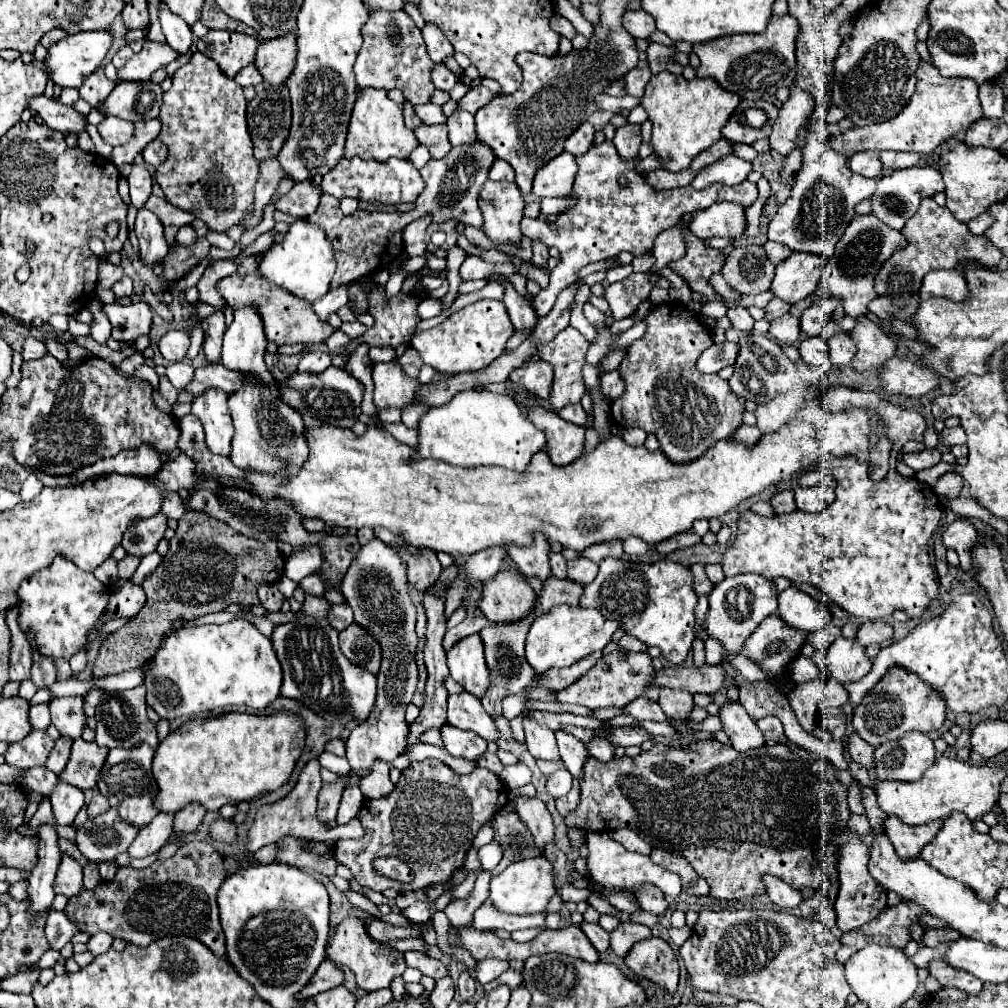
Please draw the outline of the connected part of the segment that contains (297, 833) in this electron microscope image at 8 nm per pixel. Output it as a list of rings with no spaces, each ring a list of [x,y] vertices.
[[[312,759],[300,773],[296,787],[292,789],[292,793],[274,803],[274,805],[264,805],[260,807],[260,811],[256,813],[254,825],[250,827],[248,833],[248,849],[254,853],[258,849],[262,849],[268,843],[280,841],[284,837],[296,837],[296,839],[316,839],[316,841],[336,841],[336,839],[360,839],[365,831],[358,819],[353,818],[347,824],[336,826],[329,830],[326,825],[318,823],[316,819],[316,805],[318,805],[318,791],[322,787],[322,779],[320,779],[320,763],[316,759]]]

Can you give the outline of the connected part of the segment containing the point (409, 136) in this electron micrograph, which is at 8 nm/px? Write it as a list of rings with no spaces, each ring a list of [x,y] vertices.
[[[364,89],[358,93],[354,103],[348,139],[346,139],[346,159],[360,157],[360,159],[374,159],[374,161],[388,161],[390,157],[406,159],[414,147],[418,147],[418,139],[414,133],[404,125],[402,105],[388,99],[384,89]]]

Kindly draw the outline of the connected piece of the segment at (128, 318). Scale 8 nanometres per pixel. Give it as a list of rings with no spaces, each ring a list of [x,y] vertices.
[[[134,301],[128,307],[122,305],[102,305],[102,311],[112,323],[112,337],[120,341],[134,341],[140,335],[150,333],[152,311],[144,301]]]

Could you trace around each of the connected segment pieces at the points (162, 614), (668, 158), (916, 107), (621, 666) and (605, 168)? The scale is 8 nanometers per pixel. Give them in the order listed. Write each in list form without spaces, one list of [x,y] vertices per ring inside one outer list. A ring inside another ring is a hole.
[[[188,511],[178,521],[176,535],[170,539],[170,549],[164,555],[162,563],[156,567],[154,573],[150,573],[142,581],[142,589],[146,593],[144,607],[140,609],[140,613],[136,617],[128,619],[128,623],[124,627],[110,633],[102,641],[102,647],[100,647],[100,651],[98,651],[96,659],[94,659],[92,677],[102,679],[106,675],[124,673],[124,671],[130,671],[134,667],[144,665],[158,651],[162,637],[172,627],[180,625],[182,621],[192,621],[192,619],[202,617],[206,613],[224,611],[230,603],[238,603],[244,609],[260,605],[260,599],[256,595],[258,585],[276,583],[284,575],[284,561],[286,561],[286,557],[278,551],[278,545],[276,545],[274,539],[268,539],[268,541],[250,539],[250,537],[234,531],[230,525],[226,525],[226,523],[222,523],[222,521],[218,521],[218,519],[214,519],[214,517],[210,517],[210,515],[202,513],[202,511]]]
[[[668,71],[654,75],[646,87],[640,105],[646,109],[648,121],[652,123],[652,153],[662,163],[662,169],[688,169],[696,155],[722,139],[722,127],[726,119],[730,119],[738,103],[738,95],[722,91],[722,87],[718,87],[718,83],[712,79],[686,81]]]
[[[920,63],[916,71],[916,79],[918,79],[916,91],[900,115],[878,125],[854,127],[854,129],[842,131],[842,135],[832,137],[832,147],[846,157],[852,157],[854,153],[868,151],[868,149],[916,151],[922,155],[930,155],[940,143],[958,135],[960,131],[966,131],[974,121],[984,117],[980,99],[978,99],[978,85],[974,85],[972,79],[942,77],[938,69],[930,63]]]
[[[616,649],[610,655],[604,655],[586,675],[582,675],[576,683],[570,687],[556,691],[556,699],[560,703],[576,703],[584,705],[588,709],[600,709],[600,707],[626,707],[636,697],[644,695],[650,689],[654,677],[652,659],[646,653],[634,653]]]
[[[604,141],[602,145],[590,147],[590,151],[576,157],[576,163],[578,175],[572,191],[572,195],[578,199],[576,207],[566,213],[560,213],[558,221],[551,226],[539,218],[523,217],[520,222],[520,231],[524,236],[534,241],[542,241],[546,247],[560,249],[560,265],[552,269],[550,285],[542,289],[532,301],[538,319],[550,313],[550,307],[556,303],[558,293],[578,279],[578,271],[582,267],[616,257],[620,251],[630,251],[636,257],[650,253],[656,235],[664,229],[680,225],[682,215],[688,211],[698,211],[720,201],[732,201],[750,207],[758,197],[758,189],[750,181],[738,183],[738,187],[706,187],[702,191],[694,191],[690,185],[676,187],[670,191],[656,191],[646,183],[640,173],[634,171],[638,157],[632,161],[622,161],[612,141]],[[620,175],[626,175],[626,187],[618,185]]]

